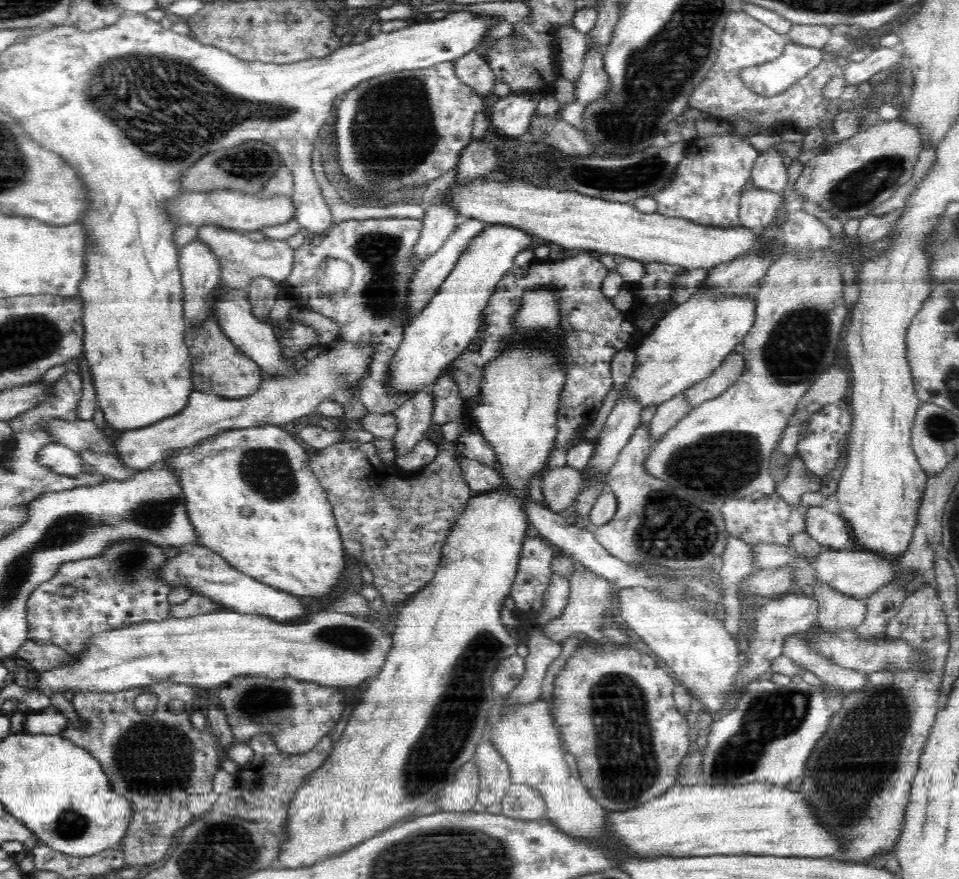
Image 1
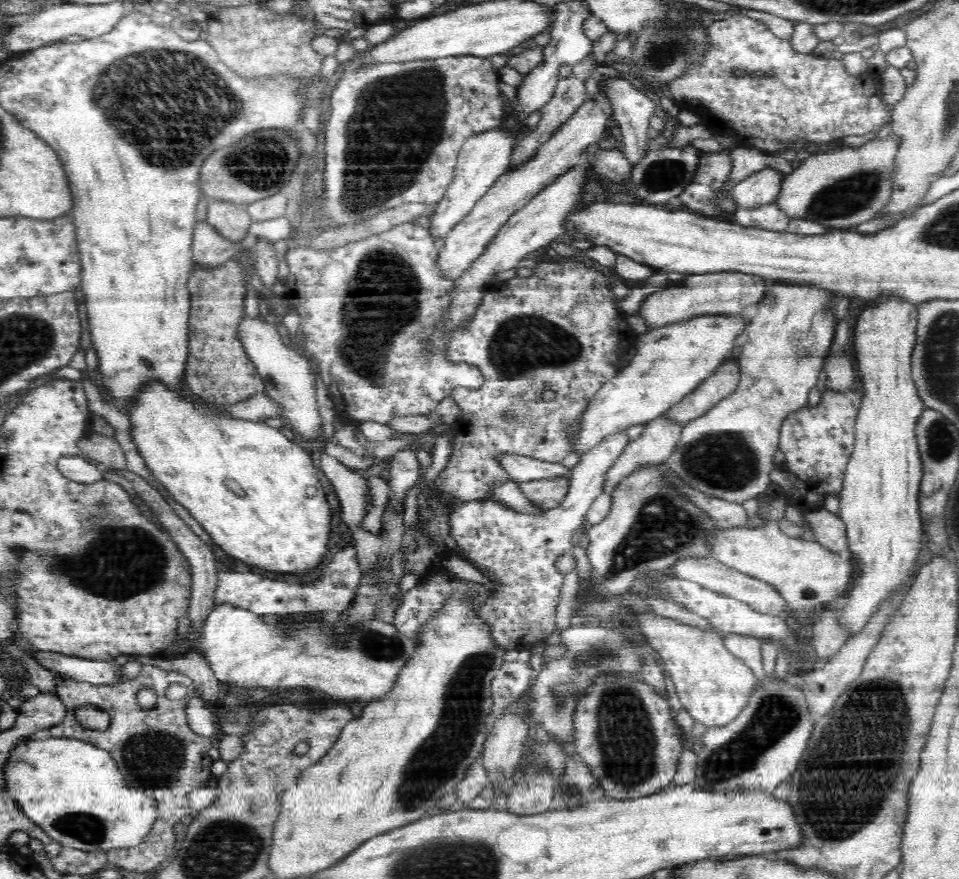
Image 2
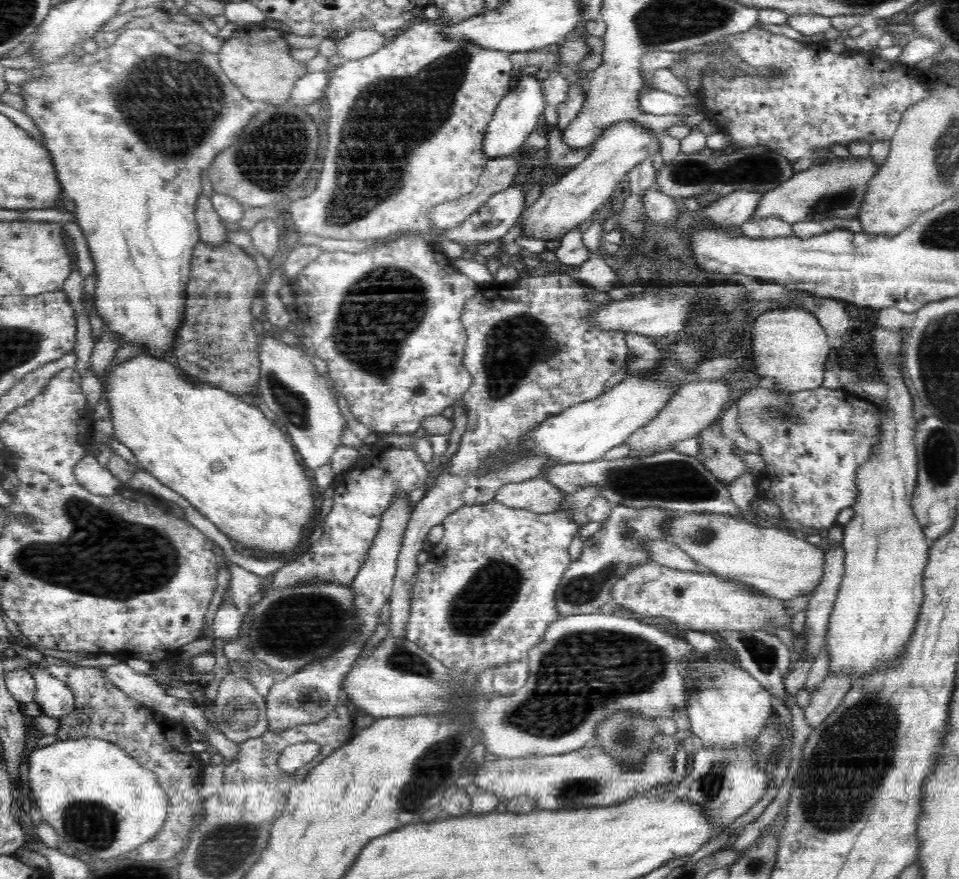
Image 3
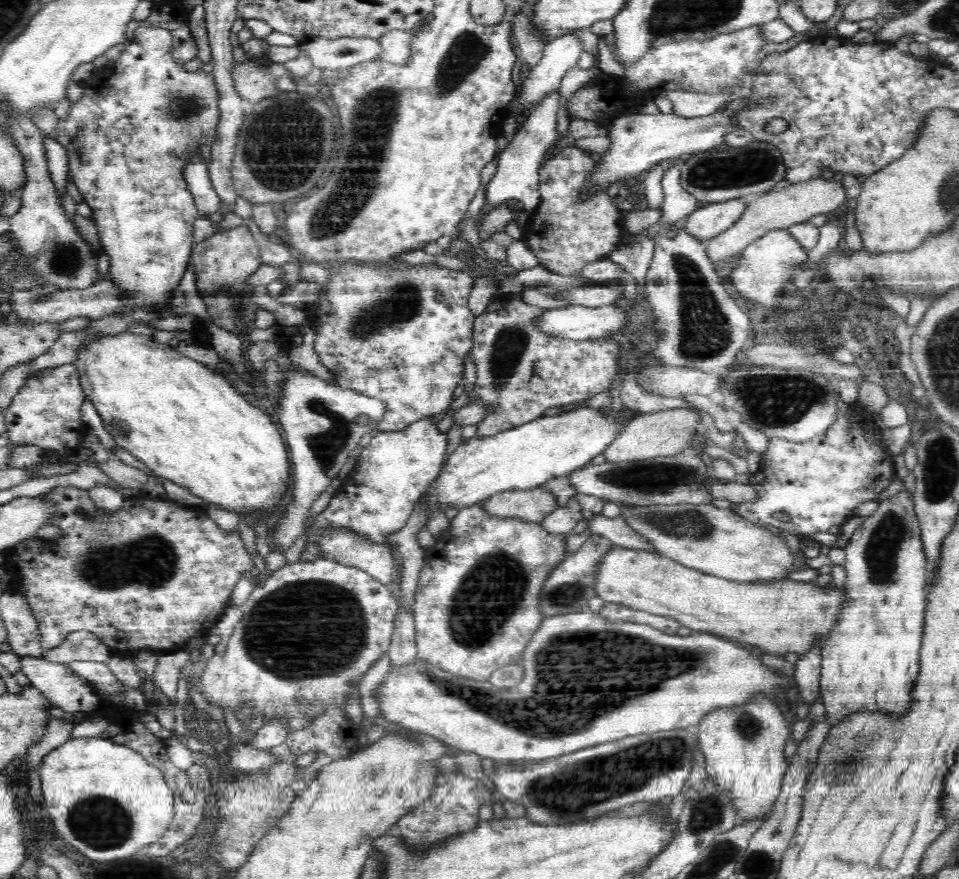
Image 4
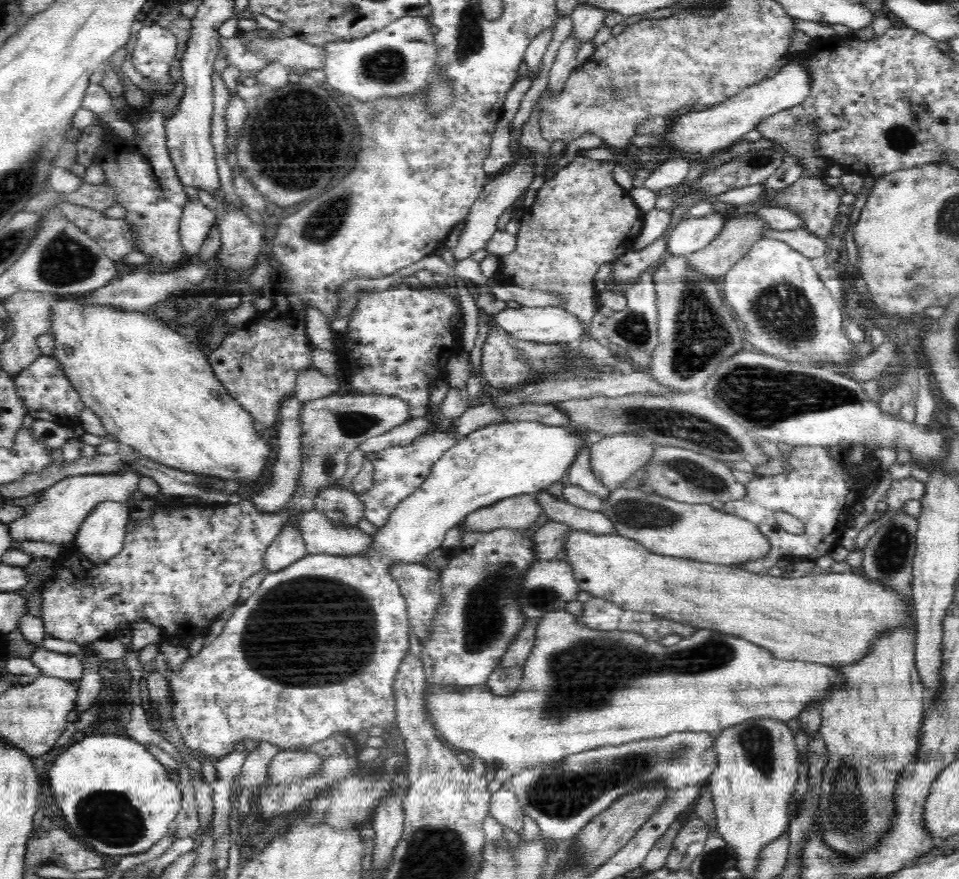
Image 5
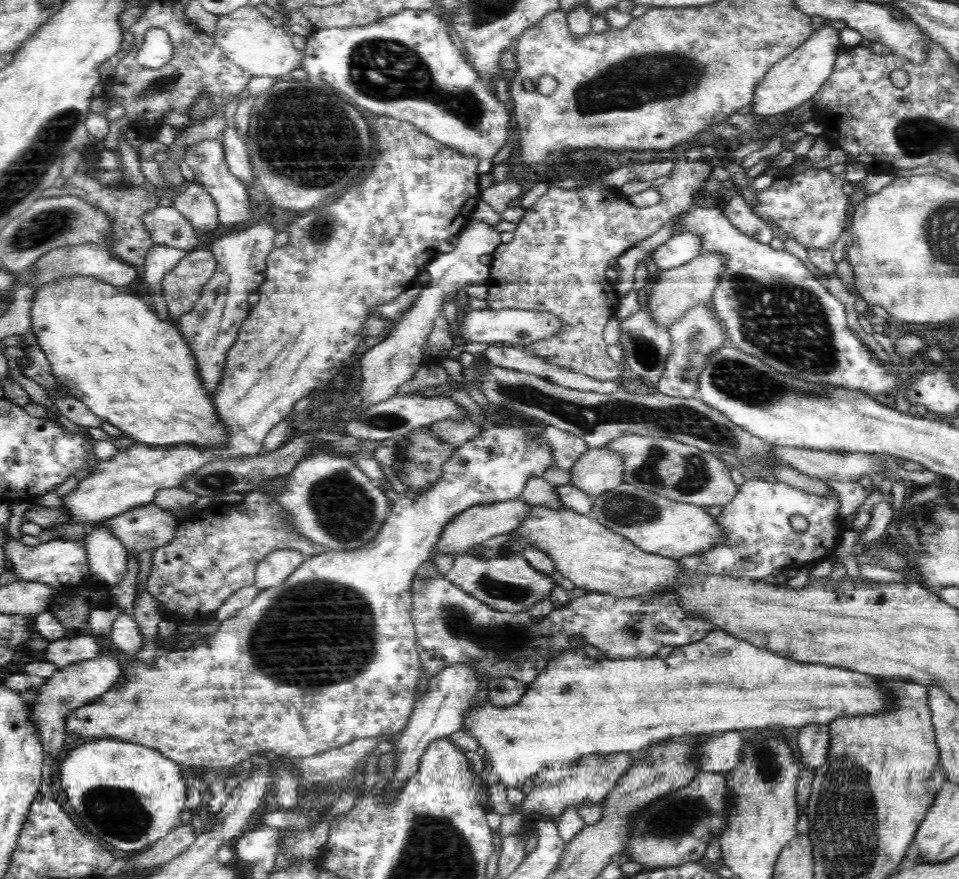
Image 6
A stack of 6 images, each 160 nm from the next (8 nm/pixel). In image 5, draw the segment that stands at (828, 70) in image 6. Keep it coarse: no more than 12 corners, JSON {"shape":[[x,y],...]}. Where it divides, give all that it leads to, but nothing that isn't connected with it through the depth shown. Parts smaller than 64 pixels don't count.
{"shape":[[798,55],[762,82],[680,115],[668,140],[707,159],[810,92]]}

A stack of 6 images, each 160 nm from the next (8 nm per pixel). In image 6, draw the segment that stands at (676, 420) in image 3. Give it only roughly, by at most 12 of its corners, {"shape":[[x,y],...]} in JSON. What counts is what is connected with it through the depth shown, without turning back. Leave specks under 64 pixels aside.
{"shape":[[588,449],[569,483],[594,498],[624,482],[621,456]]}

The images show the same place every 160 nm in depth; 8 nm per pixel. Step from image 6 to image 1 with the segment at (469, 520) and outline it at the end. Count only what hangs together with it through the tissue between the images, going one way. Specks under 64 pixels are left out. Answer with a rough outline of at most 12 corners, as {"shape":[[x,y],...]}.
{"shape":[[568,465],[543,475],[547,506],[560,513],[575,504],[583,473]]}

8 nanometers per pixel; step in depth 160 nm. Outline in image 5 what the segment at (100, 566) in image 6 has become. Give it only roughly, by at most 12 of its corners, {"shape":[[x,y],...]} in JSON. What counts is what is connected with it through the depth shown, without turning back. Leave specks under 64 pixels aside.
{"shape":[[100,502],[76,532],[92,564],[122,550],[131,505]]}

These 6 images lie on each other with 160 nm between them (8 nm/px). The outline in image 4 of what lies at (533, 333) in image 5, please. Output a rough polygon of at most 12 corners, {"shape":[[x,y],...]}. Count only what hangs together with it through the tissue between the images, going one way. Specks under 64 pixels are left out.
{"shape":[[618,306],[550,309],[536,327],[565,340],[602,339],[628,324]]}

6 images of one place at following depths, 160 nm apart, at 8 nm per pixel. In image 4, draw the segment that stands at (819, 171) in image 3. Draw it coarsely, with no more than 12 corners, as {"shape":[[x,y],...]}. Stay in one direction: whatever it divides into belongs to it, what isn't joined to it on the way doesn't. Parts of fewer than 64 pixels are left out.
{"shape":[[822,176],[749,199],[730,228],[705,241],[716,264],[766,232],[836,212],[847,195]]}

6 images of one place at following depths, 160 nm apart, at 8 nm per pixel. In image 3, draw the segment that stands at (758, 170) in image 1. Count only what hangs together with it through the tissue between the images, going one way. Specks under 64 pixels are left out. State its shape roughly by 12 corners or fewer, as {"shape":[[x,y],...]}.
{"shape":[[728,193],[701,210],[715,226],[738,229],[762,193]]}

